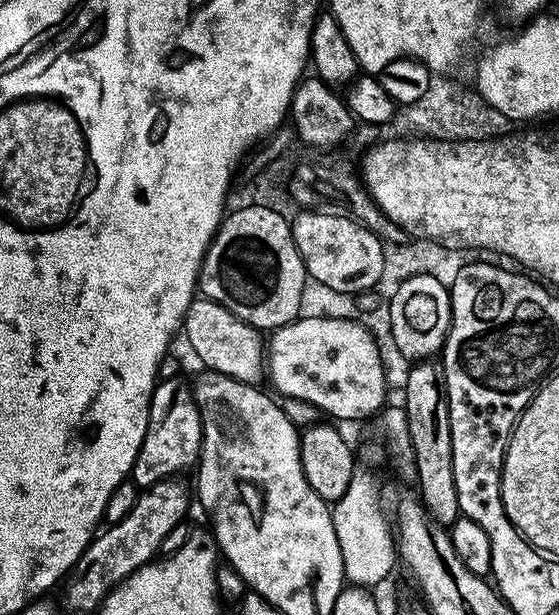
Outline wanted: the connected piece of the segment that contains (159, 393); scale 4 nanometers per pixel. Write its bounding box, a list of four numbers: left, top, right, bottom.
[131,377,203,487]

